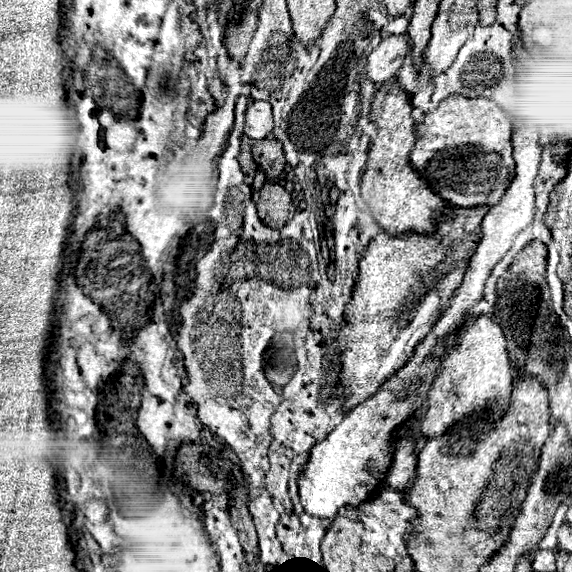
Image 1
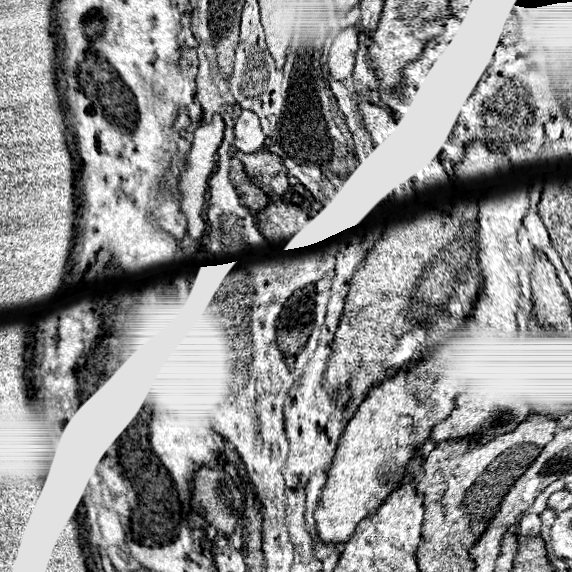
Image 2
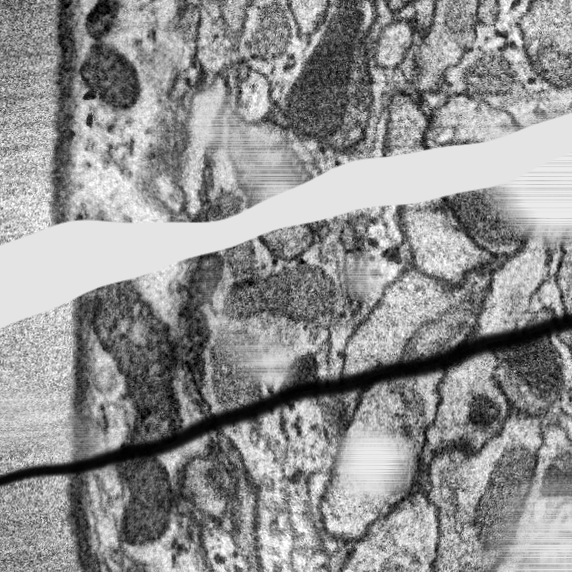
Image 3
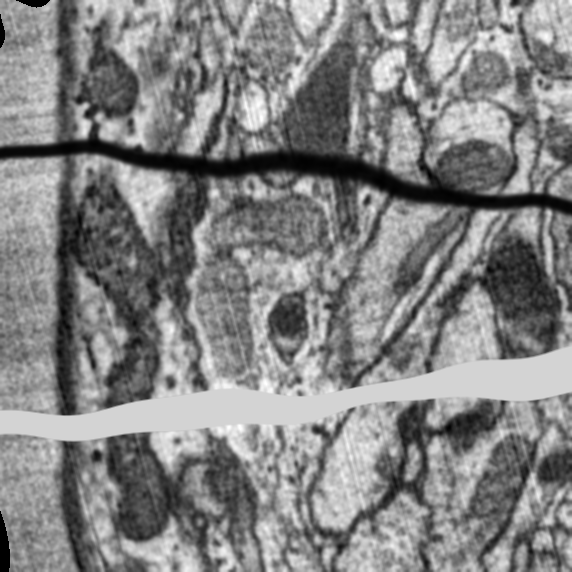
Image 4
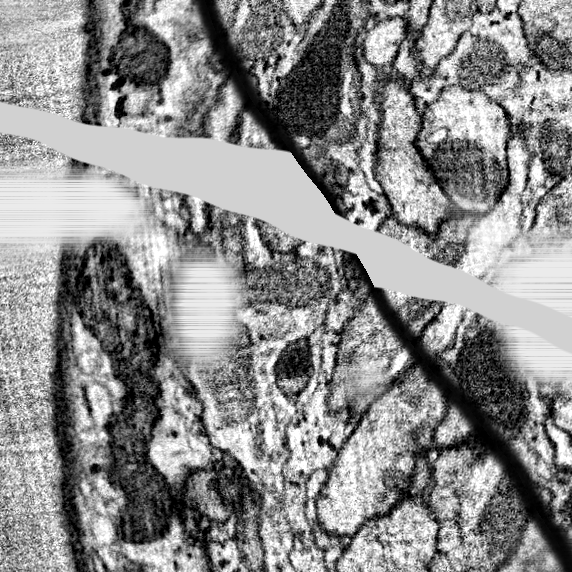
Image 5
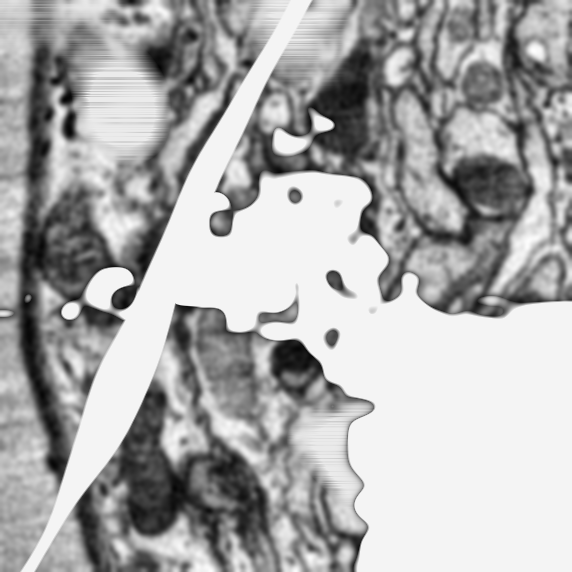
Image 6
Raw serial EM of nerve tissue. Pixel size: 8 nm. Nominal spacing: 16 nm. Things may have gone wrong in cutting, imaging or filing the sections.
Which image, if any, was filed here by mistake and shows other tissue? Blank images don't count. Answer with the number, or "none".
none

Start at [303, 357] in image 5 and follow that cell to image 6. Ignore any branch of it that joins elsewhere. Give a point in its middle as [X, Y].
[299, 362]

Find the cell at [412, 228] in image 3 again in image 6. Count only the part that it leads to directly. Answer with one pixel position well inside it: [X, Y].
[440, 208]

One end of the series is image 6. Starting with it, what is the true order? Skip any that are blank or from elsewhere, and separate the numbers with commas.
6, 1, 4, 5, 2, 3

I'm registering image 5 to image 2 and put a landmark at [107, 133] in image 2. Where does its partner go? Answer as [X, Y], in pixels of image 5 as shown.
[132, 96]

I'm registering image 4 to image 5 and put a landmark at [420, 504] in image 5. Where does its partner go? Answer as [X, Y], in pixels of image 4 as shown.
[414, 490]

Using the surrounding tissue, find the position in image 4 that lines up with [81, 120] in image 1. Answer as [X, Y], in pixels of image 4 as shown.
[76, 122]

